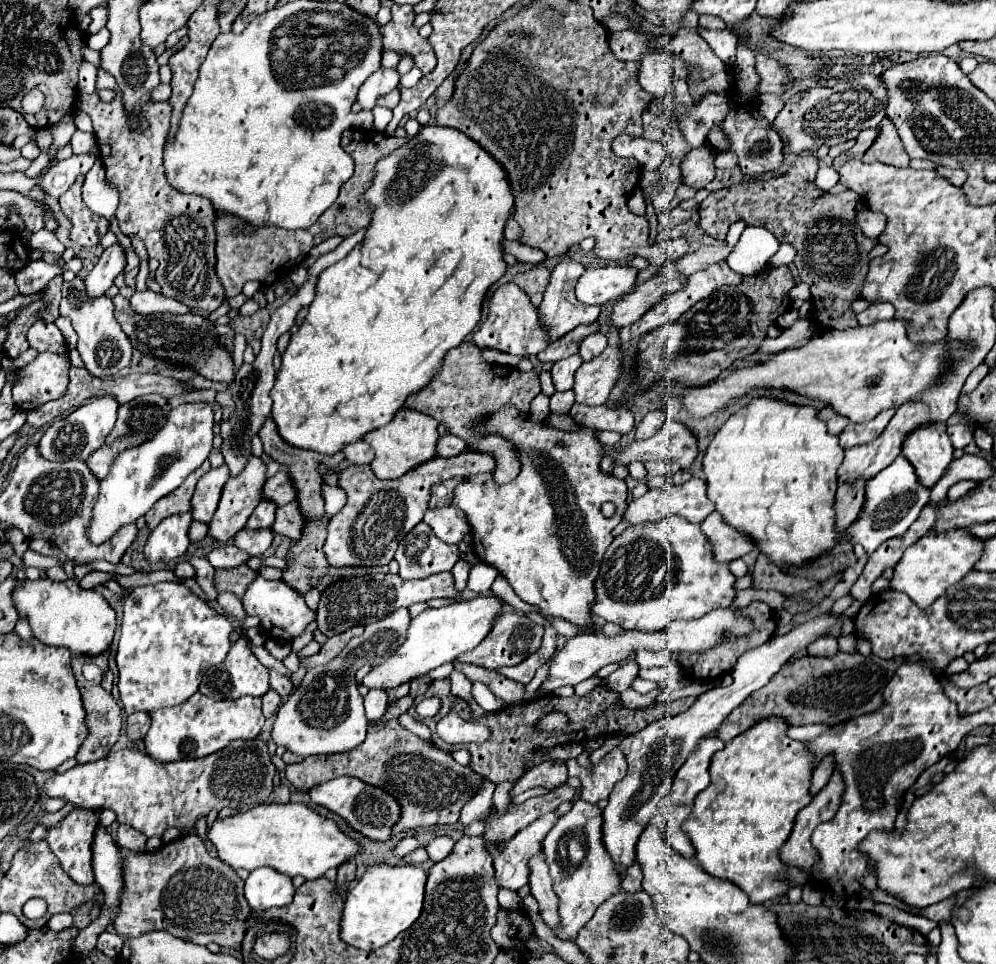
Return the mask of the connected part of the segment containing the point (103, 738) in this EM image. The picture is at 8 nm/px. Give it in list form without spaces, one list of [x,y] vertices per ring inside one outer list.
[[[106,652],[106,656],[96,656],[94,660],[78,660],[76,658],[76,660],[72,660],[72,670],[74,670],[76,684],[80,688],[82,704],[86,710],[86,726],[88,726],[88,736],[76,754],[76,762],[96,762],[96,760],[108,756],[110,748],[118,742],[120,730],[122,730],[120,706],[116,704],[112,694],[100,686],[102,676],[108,670],[108,652]]]

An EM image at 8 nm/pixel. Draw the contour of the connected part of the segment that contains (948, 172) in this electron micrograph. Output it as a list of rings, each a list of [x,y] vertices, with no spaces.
[[[942,168],[942,174],[954,184],[954,186],[962,186],[964,182],[966,182],[966,178],[968,178],[968,172],[964,170],[964,168]]]

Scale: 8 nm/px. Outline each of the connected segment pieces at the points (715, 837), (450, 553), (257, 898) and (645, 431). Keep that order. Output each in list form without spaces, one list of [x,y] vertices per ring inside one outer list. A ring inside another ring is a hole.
[[[762,720],[762,724],[742,732],[742,736],[736,736],[724,750],[716,752],[710,764],[712,782],[696,796],[692,814],[682,824],[682,830],[694,846],[694,858],[698,864],[712,876],[732,880],[754,904],[774,900],[786,894],[790,886],[804,886],[808,882],[802,872],[790,872],[790,868],[782,868],[782,864],[778,864],[778,848],[786,842],[786,836],[790,836],[794,816],[812,800],[808,792],[812,780],[812,754],[802,742],[790,740],[786,736],[786,728],[788,724],[782,724],[780,720]],[[778,872],[788,874],[790,880],[778,880]]]
[[[420,522],[412,532],[404,536],[396,550],[396,562],[400,564],[400,576],[404,580],[426,578],[444,570],[452,570],[458,562],[458,546],[442,542],[428,524]]]
[[[258,868],[246,880],[246,900],[252,910],[268,910],[288,906],[294,898],[290,876],[282,876],[272,868]]]
[[[656,410],[656,412],[646,414],[646,418],[638,424],[638,428],[634,432],[634,440],[646,440],[646,438],[654,436],[666,420],[668,420],[668,414],[664,410]]]

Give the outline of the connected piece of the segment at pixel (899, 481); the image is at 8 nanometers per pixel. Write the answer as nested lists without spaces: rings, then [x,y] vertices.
[[[898,456],[898,460],[894,460],[888,468],[884,468],[882,472],[878,472],[874,478],[868,480],[866,508],[862,510],[858,524],[846,530],[850,534],[850,540],[846,542],[852,546],[862,544],[866,554],[870,556],[882,542],[902,536],[910,528],[910,524],[916,522],[916,518],[920,516],[920,510],[928,504],[928,498],[930,498],[930,490],[918,484],[918,476],[914,476],[912,464],[904,456]]]

